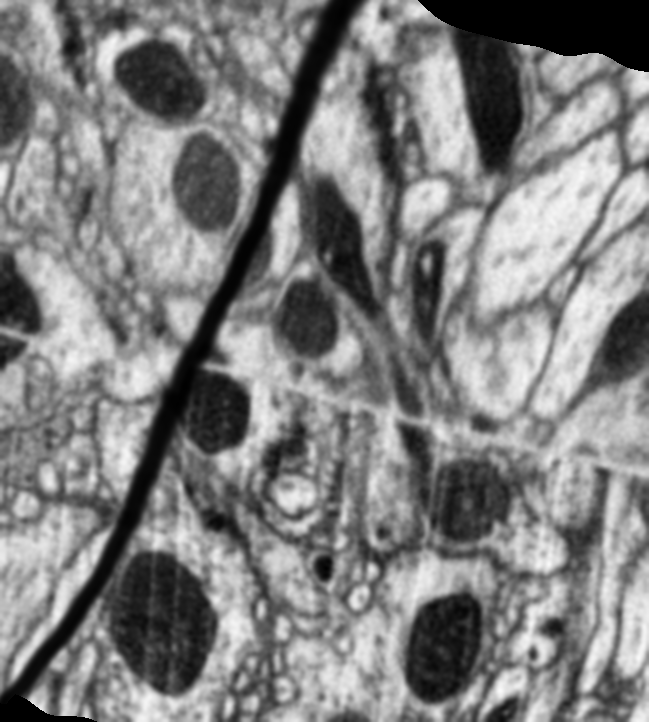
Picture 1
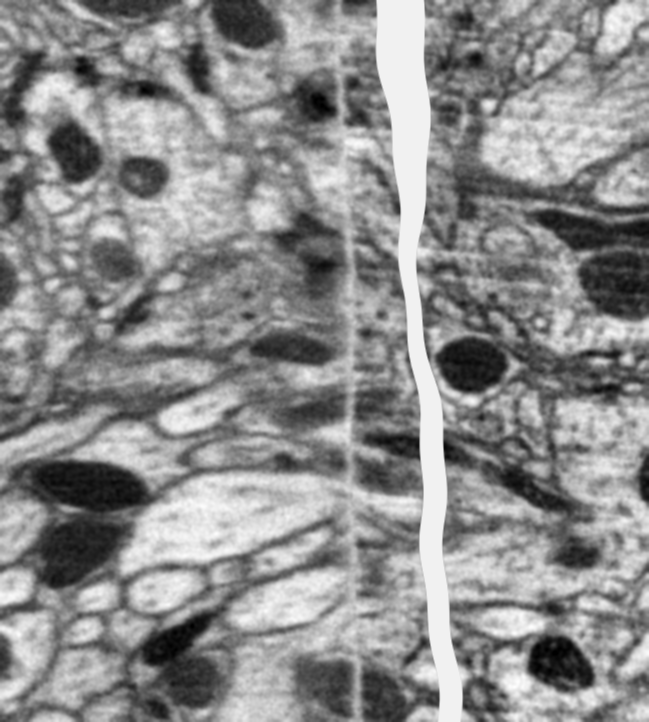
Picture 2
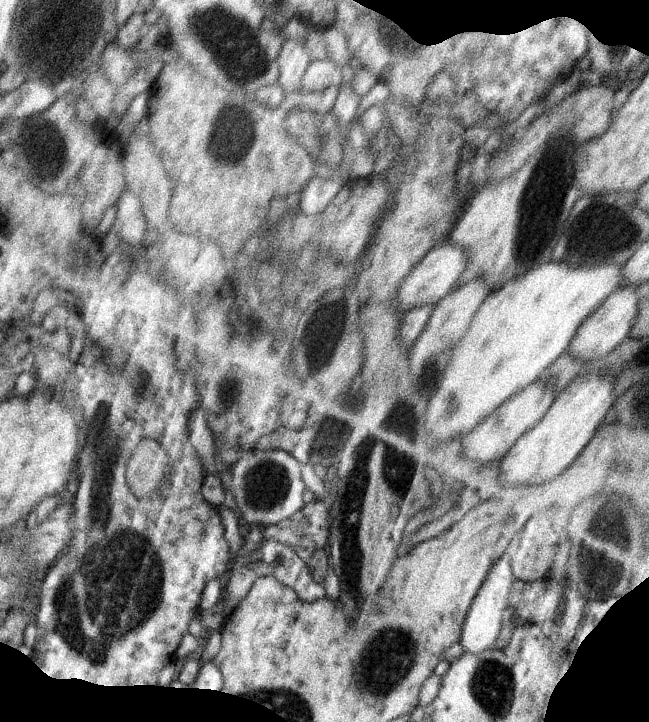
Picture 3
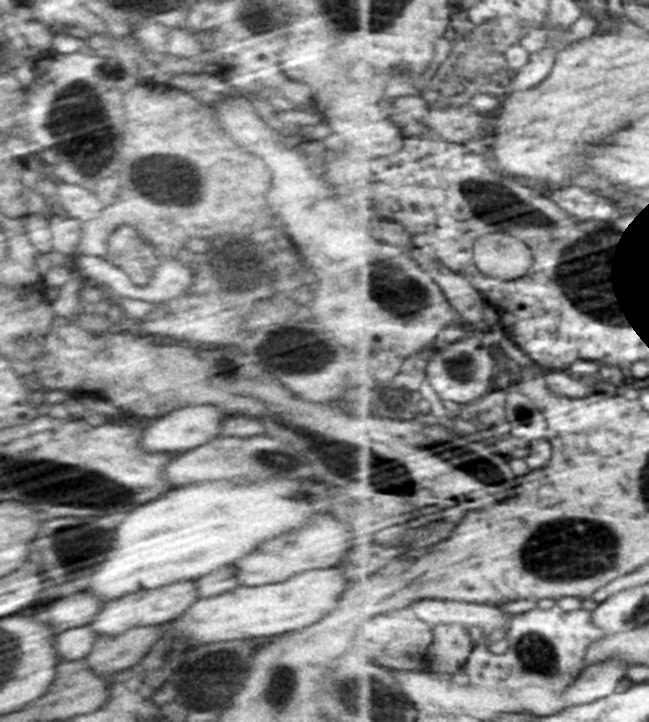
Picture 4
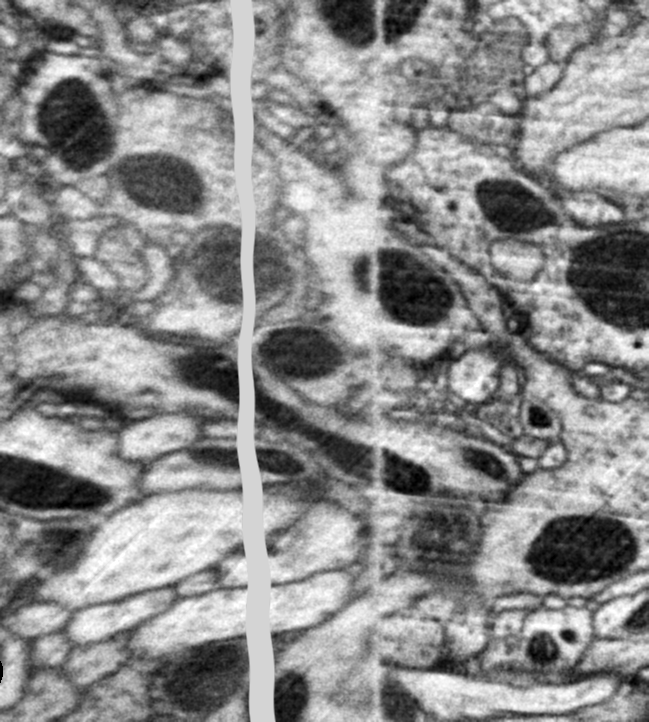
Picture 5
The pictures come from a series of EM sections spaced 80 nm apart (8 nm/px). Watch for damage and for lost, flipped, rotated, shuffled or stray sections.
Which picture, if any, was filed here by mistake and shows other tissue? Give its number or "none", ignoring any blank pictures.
none

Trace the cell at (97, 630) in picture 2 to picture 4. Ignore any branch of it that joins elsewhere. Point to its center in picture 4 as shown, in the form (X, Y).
(73, 644)

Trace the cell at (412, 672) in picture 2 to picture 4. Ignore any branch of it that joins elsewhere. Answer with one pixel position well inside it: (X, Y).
(452, 647)

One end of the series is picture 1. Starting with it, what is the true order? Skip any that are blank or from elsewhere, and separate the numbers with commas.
1, 5, 4, 3, 2

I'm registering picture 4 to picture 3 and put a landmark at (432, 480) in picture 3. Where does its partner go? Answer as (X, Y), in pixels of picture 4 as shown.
(382, 511)

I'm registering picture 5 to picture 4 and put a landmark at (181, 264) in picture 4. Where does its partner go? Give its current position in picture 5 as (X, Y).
(174, 264)

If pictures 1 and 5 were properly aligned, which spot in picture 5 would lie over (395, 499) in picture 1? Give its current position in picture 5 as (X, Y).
(458, 467)

